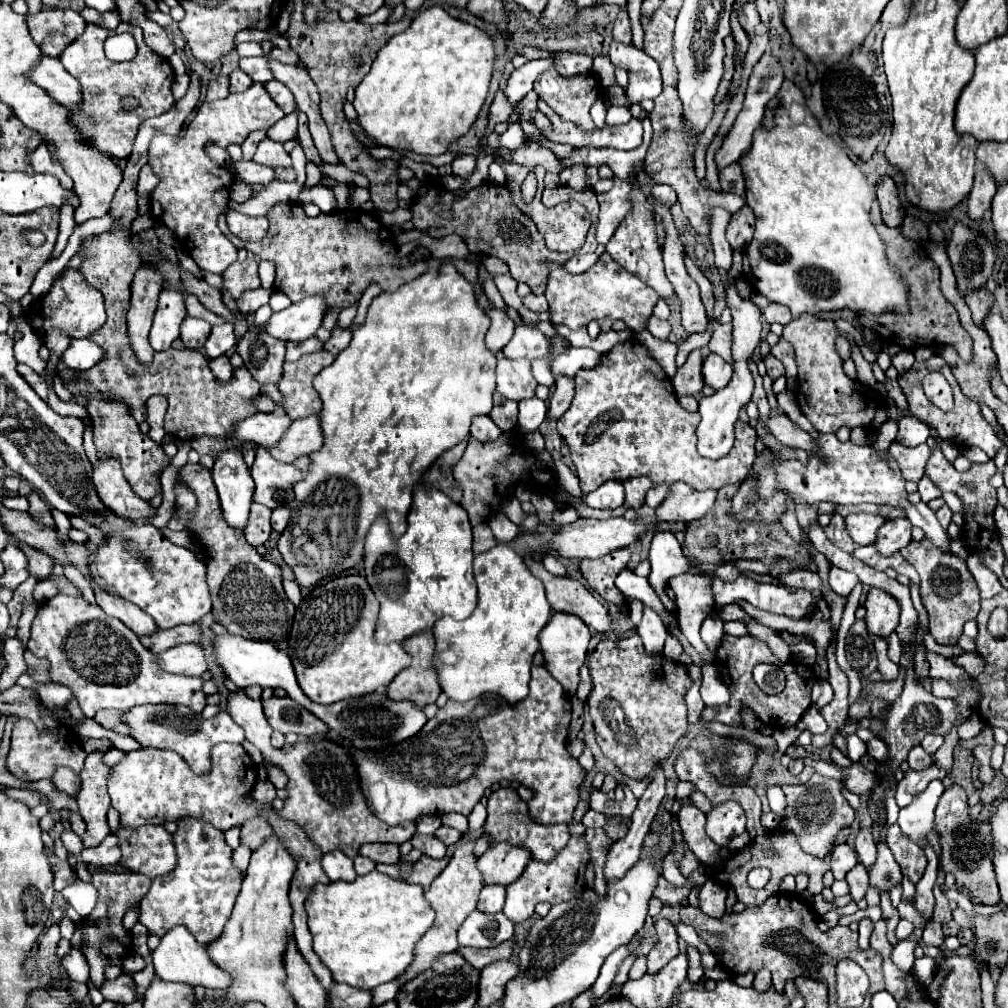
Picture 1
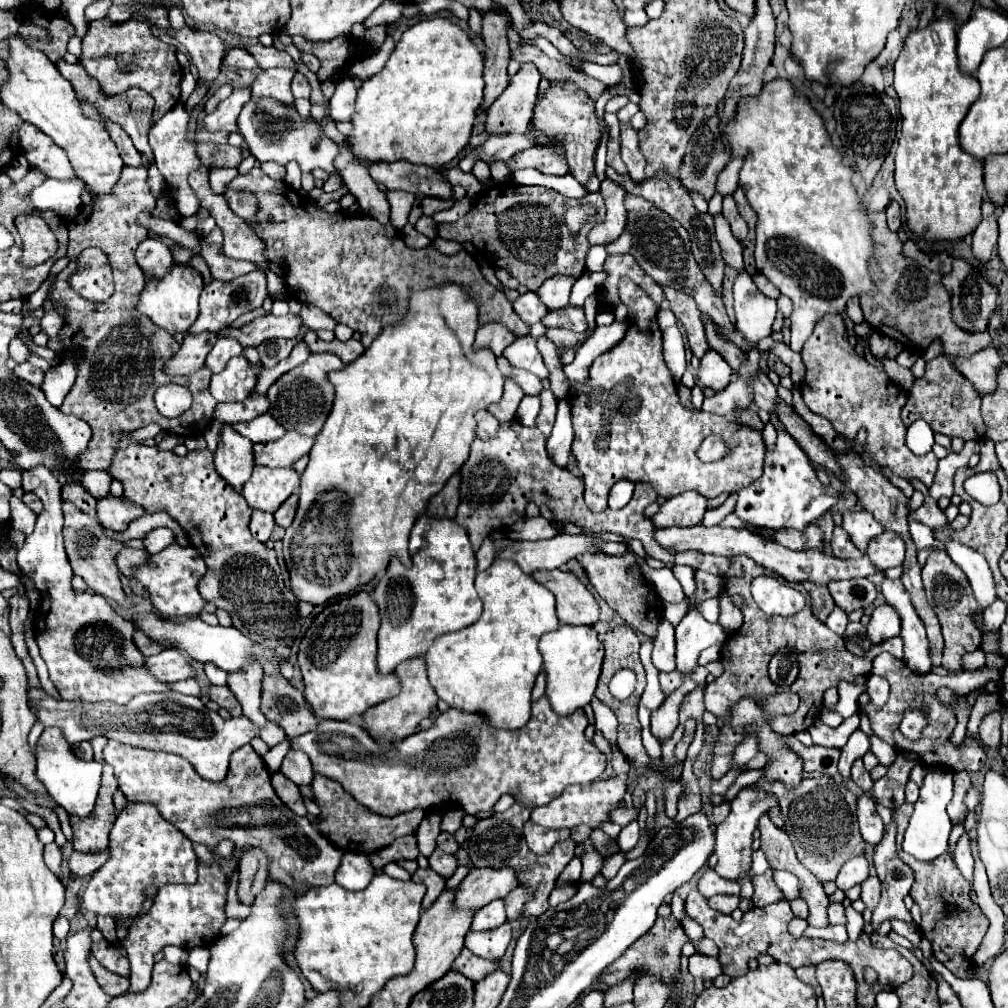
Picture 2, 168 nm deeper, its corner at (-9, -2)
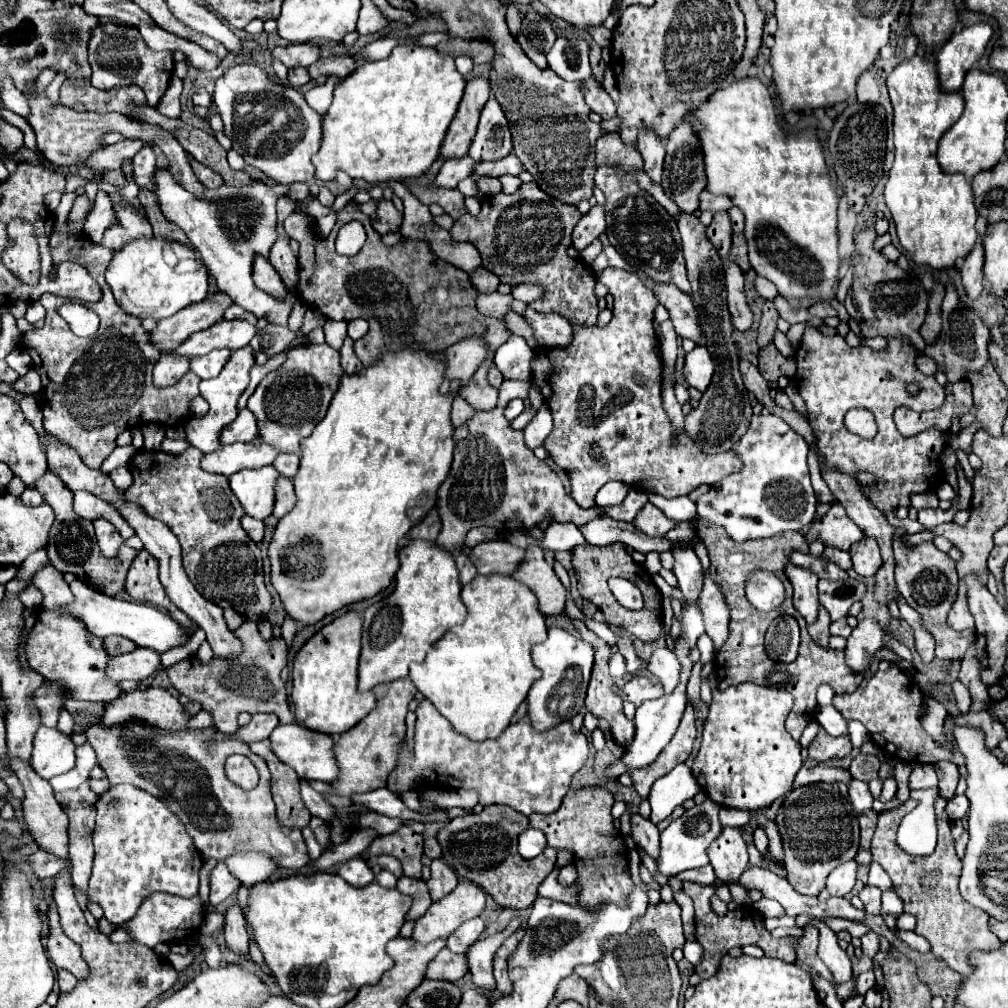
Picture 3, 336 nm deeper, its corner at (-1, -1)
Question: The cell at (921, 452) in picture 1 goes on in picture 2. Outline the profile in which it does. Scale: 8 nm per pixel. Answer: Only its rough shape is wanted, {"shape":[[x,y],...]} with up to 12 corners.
{"shape":[[824,315],[802,349],[804,403],[902,479],[932,485],[914,455],[908,395]]}

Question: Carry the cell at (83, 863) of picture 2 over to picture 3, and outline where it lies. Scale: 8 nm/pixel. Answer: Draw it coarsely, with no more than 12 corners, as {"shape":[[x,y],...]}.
{"shape":[[38,850],[30,856],[36,876],[54,878],[70,866],[50,852]]}

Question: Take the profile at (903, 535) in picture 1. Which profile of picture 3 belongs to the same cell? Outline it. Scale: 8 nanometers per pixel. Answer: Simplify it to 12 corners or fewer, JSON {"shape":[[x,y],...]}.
{"shape":[[876,540],[852,544],[852,568],[860,576],[874,576],[882,566]]}

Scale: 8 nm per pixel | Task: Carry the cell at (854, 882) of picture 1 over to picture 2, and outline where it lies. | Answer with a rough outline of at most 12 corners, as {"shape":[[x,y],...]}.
{"shape":[[878,877],[862,883],[862,901],[868,909],[876,909],[880,901]]}

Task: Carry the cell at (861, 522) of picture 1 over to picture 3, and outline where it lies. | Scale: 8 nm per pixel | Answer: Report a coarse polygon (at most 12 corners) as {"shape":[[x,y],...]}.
{"shape":[[836,502],[808,526],[806,542],[850,550],[864,532]]}

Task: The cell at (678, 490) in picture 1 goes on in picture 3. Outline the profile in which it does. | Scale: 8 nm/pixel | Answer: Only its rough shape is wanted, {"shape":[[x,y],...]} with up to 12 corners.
{"shape":[[646,504],[634,524],[650,536],[676,528],[654,504]]}

